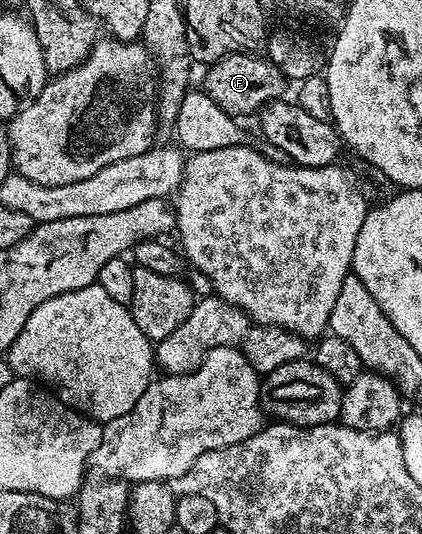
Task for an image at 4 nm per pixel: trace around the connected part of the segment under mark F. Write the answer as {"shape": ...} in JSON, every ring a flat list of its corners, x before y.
{"shape":[[228,53,218,61,212,62,205,73,205,93,214,101,222,114,230,113,241,117,244,113,256,114,265,108,270,101,284,98,287,78,280,67,268,56,255,53]]}

